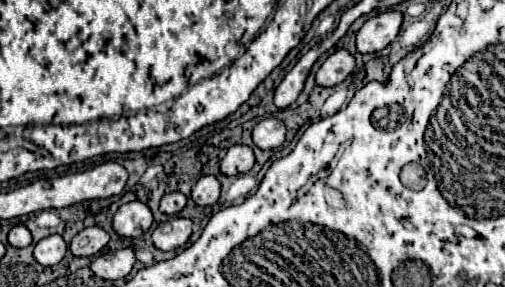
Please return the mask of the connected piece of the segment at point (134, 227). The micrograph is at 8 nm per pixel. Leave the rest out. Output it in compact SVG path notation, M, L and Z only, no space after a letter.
M131 201L121 205L113 217L113 229L121 237L139 237L151 227L151 223L153 223L153 213L141 201Z

